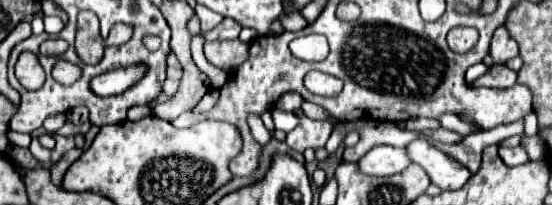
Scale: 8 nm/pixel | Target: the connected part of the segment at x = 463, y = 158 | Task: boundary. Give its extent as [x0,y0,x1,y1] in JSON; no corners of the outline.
[429,120,523,174]

